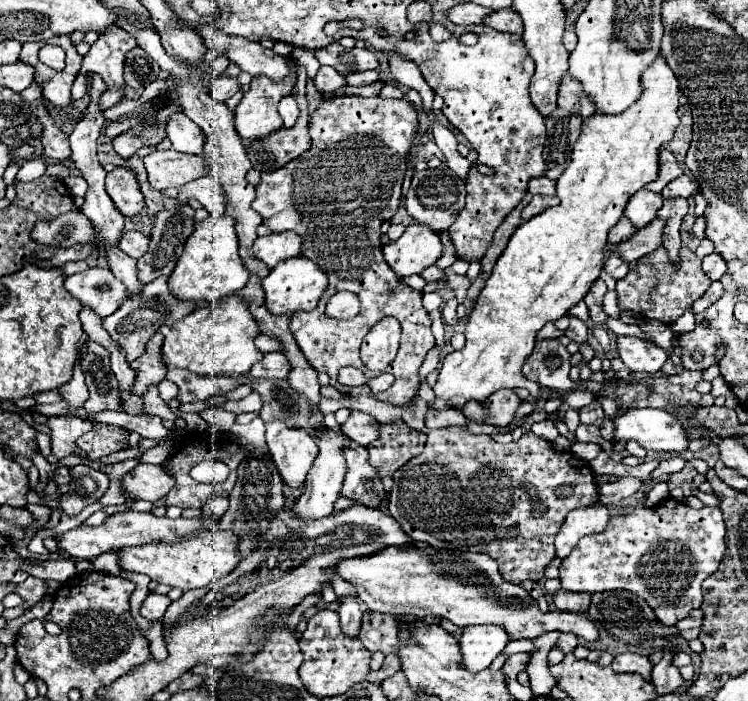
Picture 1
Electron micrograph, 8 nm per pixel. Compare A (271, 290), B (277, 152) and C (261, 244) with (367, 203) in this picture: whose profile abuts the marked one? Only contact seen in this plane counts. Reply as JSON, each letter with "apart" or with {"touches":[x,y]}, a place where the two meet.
{"A":{"touches":[323,291]},"B":{"touches":[291,160]},"C":{"touches":[293,232]}}

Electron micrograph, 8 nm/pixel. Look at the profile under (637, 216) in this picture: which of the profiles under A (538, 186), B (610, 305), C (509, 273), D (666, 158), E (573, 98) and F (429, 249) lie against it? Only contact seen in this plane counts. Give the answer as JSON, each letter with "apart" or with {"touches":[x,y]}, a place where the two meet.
{"A":"apart","B":"apart","C":{"touches":[629,199]},"D":{"touches":[652,190]},"E":"apart","F":"apart"}

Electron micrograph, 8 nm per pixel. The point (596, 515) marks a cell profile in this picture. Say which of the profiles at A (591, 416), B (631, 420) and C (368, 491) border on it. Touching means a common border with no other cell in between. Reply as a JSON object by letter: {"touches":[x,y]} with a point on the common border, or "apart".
{"A":"apart","B":"apart","C":"apart"}

